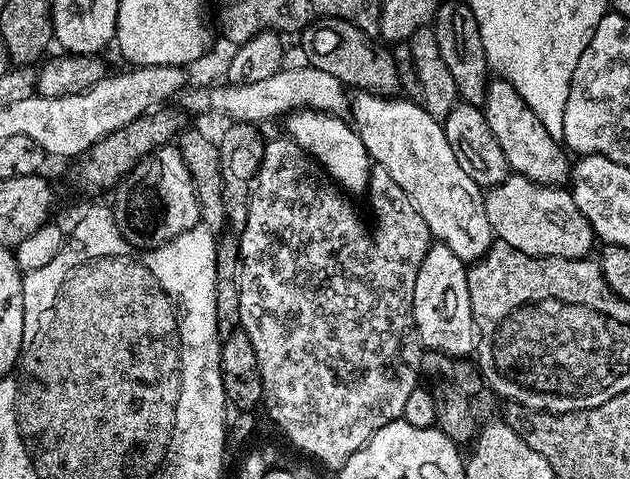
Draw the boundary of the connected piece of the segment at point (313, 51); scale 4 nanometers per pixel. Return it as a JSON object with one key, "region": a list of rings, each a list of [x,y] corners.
{"region":[[[327,16],[316,20],[303,29],[302,46],[306,50],[307,63],[318,70],[331,74],[348,88],[372,94],[391,97],[394,84],[399,84],[399,76],[394,76],[396,68],[390,64],[395,58],[388,58],[389,49],[381,43],[376,44],[369,33],[360,30],[346,19]]]}

